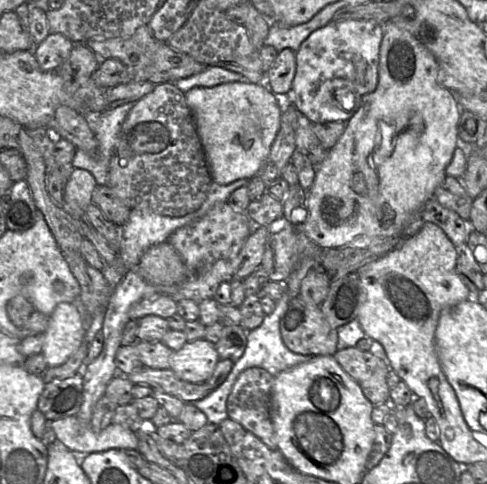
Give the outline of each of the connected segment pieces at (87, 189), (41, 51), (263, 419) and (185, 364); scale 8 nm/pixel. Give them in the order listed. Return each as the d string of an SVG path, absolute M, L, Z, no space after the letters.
M75 168L64 187L62 208L78 220L92 203L92 193L96 187L95 177L89 171Z
M49 34L33 49L34 57L45 72L55 71L69 56L75 44L61 34Z
M260 367L243 371L236 379L227 399L227 413L230 419L241 424L268 447L277 448L277 436L271 421L271 398L274 376Z
M205 338L187 343L171 358L170 369L174 374L190 383L206 383L219 361L215 344Z

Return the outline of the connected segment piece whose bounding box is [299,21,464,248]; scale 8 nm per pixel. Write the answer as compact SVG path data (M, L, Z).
M392 21L382 24L383 38L379 52L378 85L374 92L366 95L353 114L346 122L345 130L337 143L328 151L323 162L316 167L315 179L307 191L307 217L299 226L304 234L321 248L342 248L350 245L360 236L367 237L398 237L403 233L412 217L433 198L435 189L446 178L446 167L450 163L458 137L458 122L464 111L456 100L456 95L439 82L439 66L433 54L408 31L399 28Z

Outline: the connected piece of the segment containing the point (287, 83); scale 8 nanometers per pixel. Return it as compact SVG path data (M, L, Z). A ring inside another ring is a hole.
M291 49L280 51L266 73L266 85L278 97L288 97L296 72L296 52Z

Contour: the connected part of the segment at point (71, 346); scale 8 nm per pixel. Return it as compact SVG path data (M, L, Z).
M59 303L50 315L44 333L42 354L48 367L65 363L79 348L84 336L82 314L77 304Z

